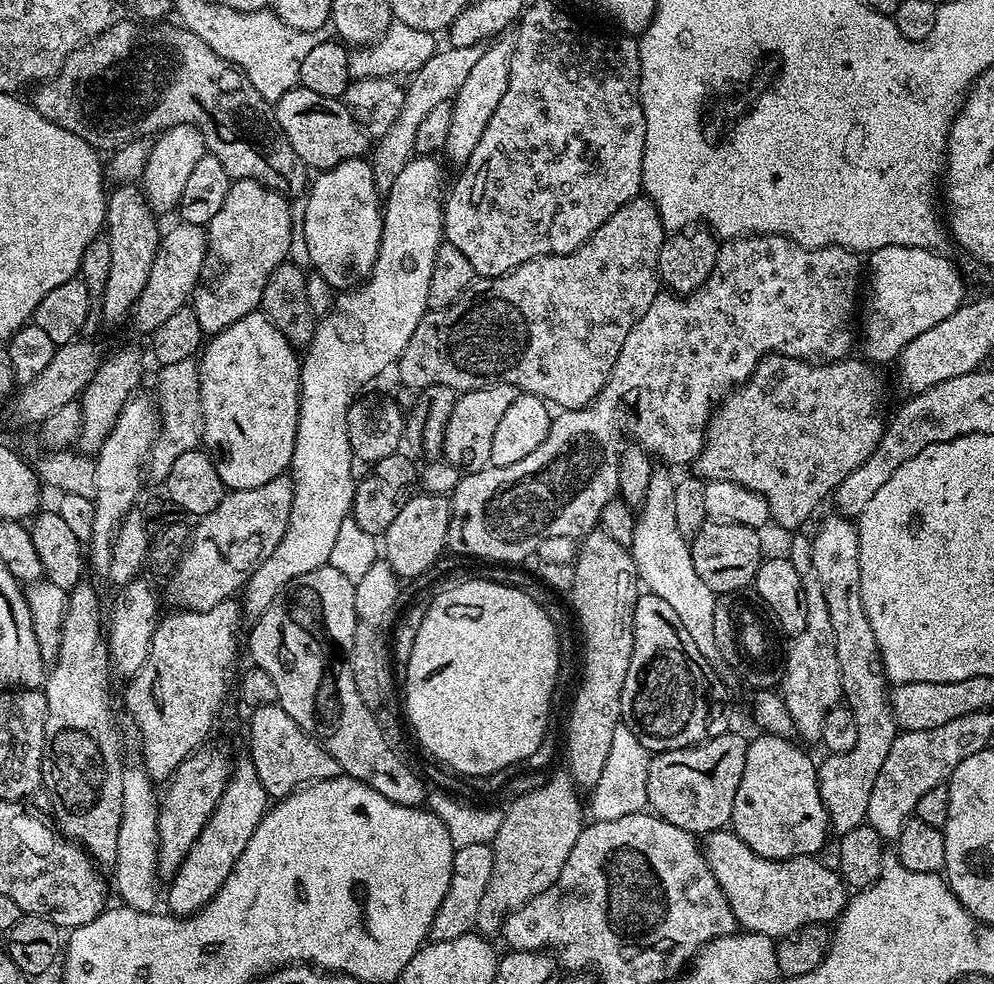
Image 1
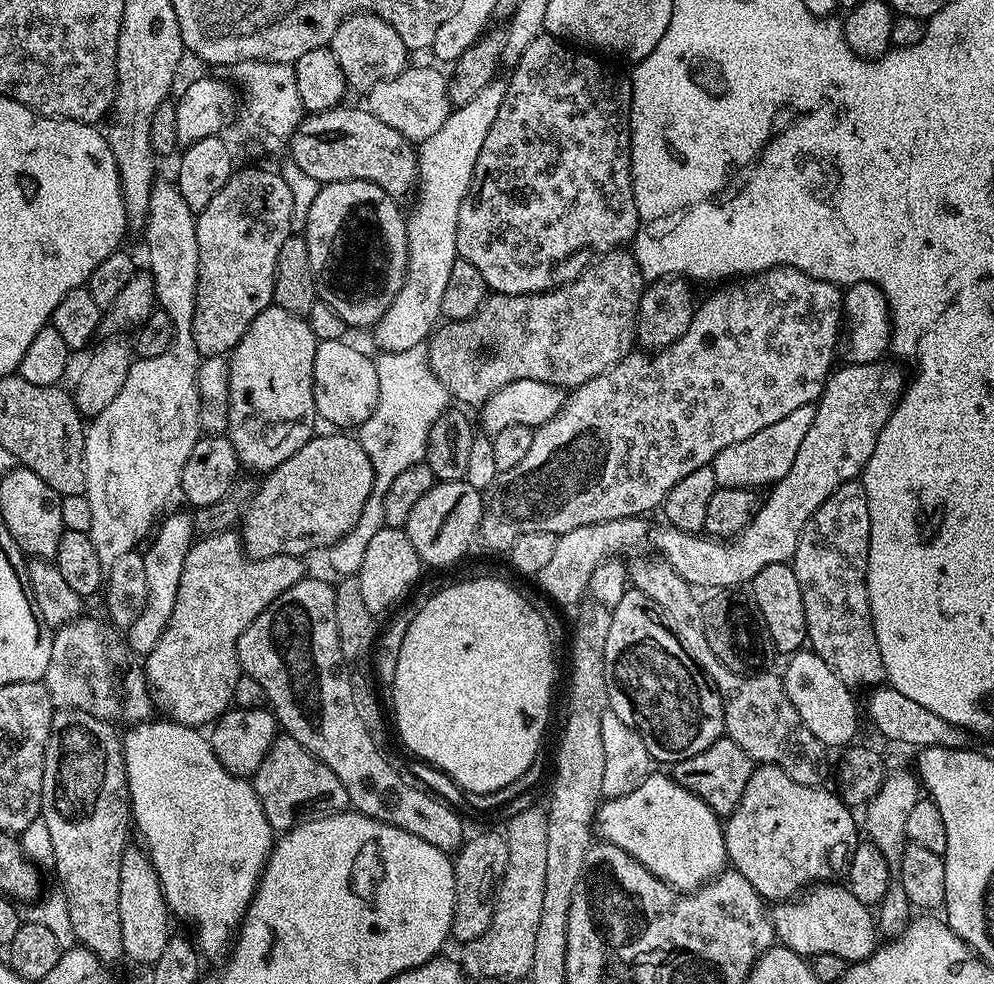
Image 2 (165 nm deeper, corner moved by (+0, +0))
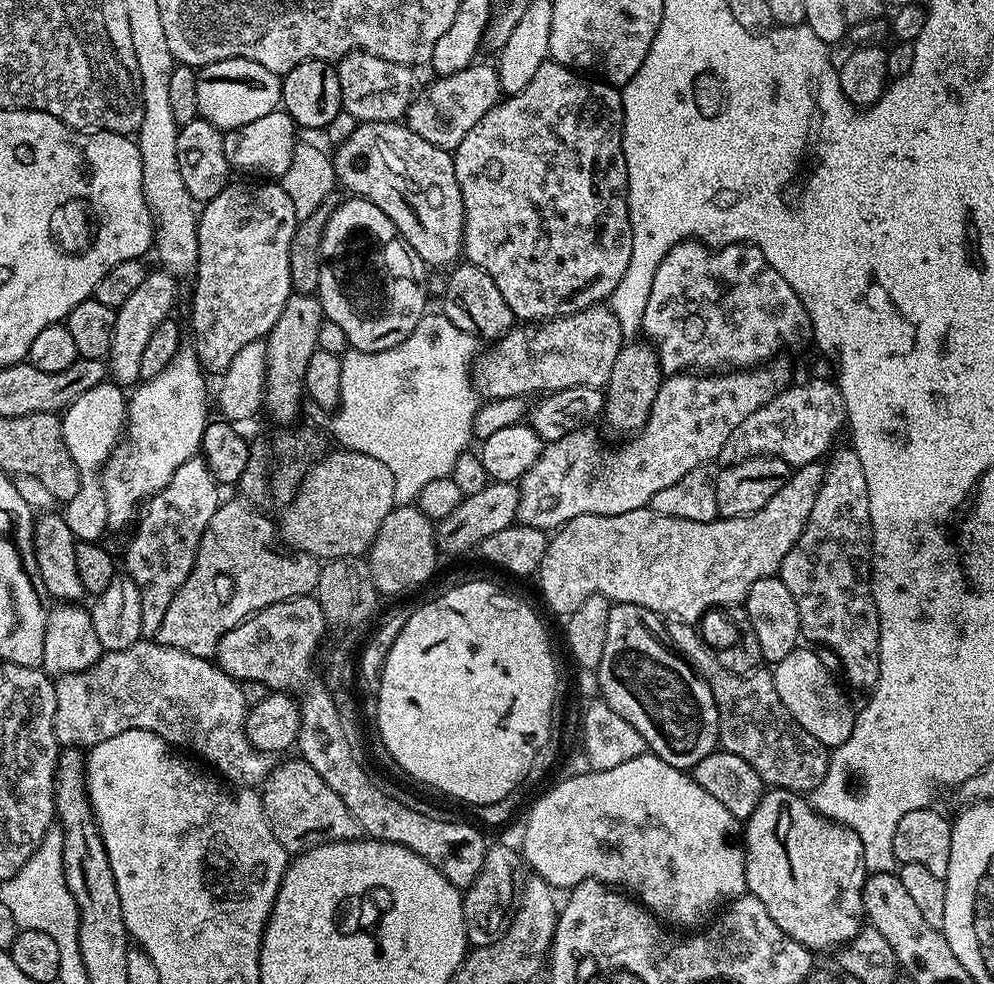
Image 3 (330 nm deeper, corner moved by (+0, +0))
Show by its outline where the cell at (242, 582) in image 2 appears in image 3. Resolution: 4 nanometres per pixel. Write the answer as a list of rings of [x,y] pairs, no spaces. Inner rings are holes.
[[[225,499],[214,518],[210,518],[196,551],[194,566],[174,594],[174,602],[166,609],[155,643],[212,658],[223,636],[249,616],[271,604],[315,593],[321,561],[289,548],[280,539],[277,525],[273,521],[271,524],[265,513],[243,499],[235,499]]]

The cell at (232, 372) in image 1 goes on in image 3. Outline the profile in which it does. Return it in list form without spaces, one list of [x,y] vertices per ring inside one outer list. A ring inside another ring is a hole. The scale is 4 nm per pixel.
[[[297,292],[282,306],[282,314],[278,314],[278,322],[268,332],[268,369],[266,370],[266,386],[264,387],[263,411],[280,426],[288,426],[300,412],[300,399],[305,399],[304,375],[310,363],[310,354],[317,350],[318,326],[326,319],[320,297],[307,292]]]

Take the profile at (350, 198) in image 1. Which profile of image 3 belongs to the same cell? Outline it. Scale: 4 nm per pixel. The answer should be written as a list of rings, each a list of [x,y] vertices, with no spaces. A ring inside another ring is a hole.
[[[341,199],[329,211],[322,234],[318,274],[320,305],[326,319],[345,332],[351,347],[363,352],[390,350],[407,338],[426,315],[426,265],[374,202],[347,199]]]

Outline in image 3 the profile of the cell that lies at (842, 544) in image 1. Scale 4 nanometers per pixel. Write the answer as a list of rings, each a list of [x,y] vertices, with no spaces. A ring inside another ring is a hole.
[[[844,446],[834,456],[827,461],[814,510],[810,510],[798,542],[782,558],[778,575],[798,606],[801,637],[813,640],[816,646],[825,644],[833,657],[842,660],[847,675],[872,678],[880,671],[880,619],[872,597],[872,523],[866,473],[851,447]]]

